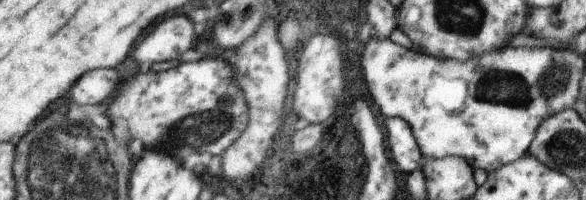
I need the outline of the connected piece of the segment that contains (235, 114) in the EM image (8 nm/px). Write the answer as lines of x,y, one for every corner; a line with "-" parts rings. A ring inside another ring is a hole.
201,59
195,63
179,63
175,69
169,71
147,71
139,73
133,79
129,79
119,93
111,99
111,103
105,109
107,119
111,121
125,121
127,125
127,135
129,139
137,139
143,145
143,151
165,151
167,155
175,159
185,159
193,153
209,153
213,155
223,155
235,139
245,131
249,113
247,113
247,99
243,99
241,89
233,81
233,69
221,61
221,59

